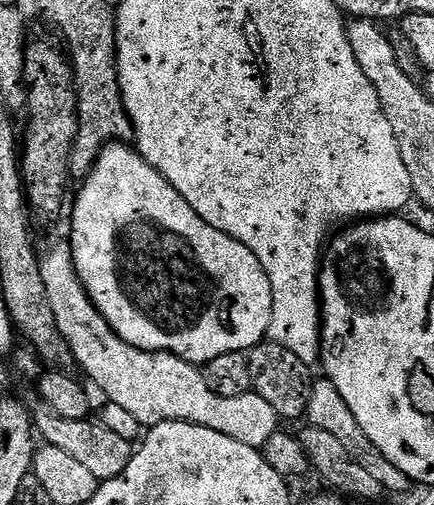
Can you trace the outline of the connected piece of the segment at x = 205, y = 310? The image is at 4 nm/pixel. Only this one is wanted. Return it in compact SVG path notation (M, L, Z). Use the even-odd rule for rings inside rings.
M110 143L101 150L97 156L89 176L80 182L81 190L77 193L77 202L73 205L73 262L77 268L79 279L87 291L87 295L95 303L95 307L107 319L107 323L131 347L142 349L148 353L173 353L179 359L188 361L189 364L202 366L211 359L219 359L219 355L228 353L245 353L250 351L261 342L265 341L269 335L269 324L273 314L273 296L271 295L271 279L267 279L267 271L263 271L263 263L255 259L255 255L243 243L231 239L223 231L215 231L211 223L199 219L195 215L195 210L191 208L191 203L167 183L167 179L155 167L151 167L141 158L141 154L136 148L125 143Z

